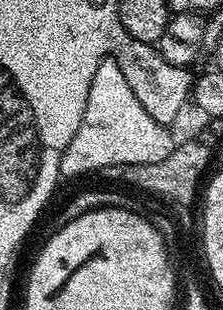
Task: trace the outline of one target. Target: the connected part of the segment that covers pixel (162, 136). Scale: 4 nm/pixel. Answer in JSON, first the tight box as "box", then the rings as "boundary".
{"box":[59,58,172,178],"boundary":[[[112,58],[105,59],[101,62],[101,66],[97,66],[97,74],[93,74],[93,86],[89,86],[89,102],[85,102],[85,114],[81,118],[81,126],[77,126],[77,134],[73,134],[69,146],[63,151],[59,174],[60,177],[67,178],[67,176],[83,176],[86,172],[99,174],[105,166],[156,164],[169,158],[172,147],[170,131],[145,112],[145,107],[141,106],[137,95],[133,94],[117,62]]]}

